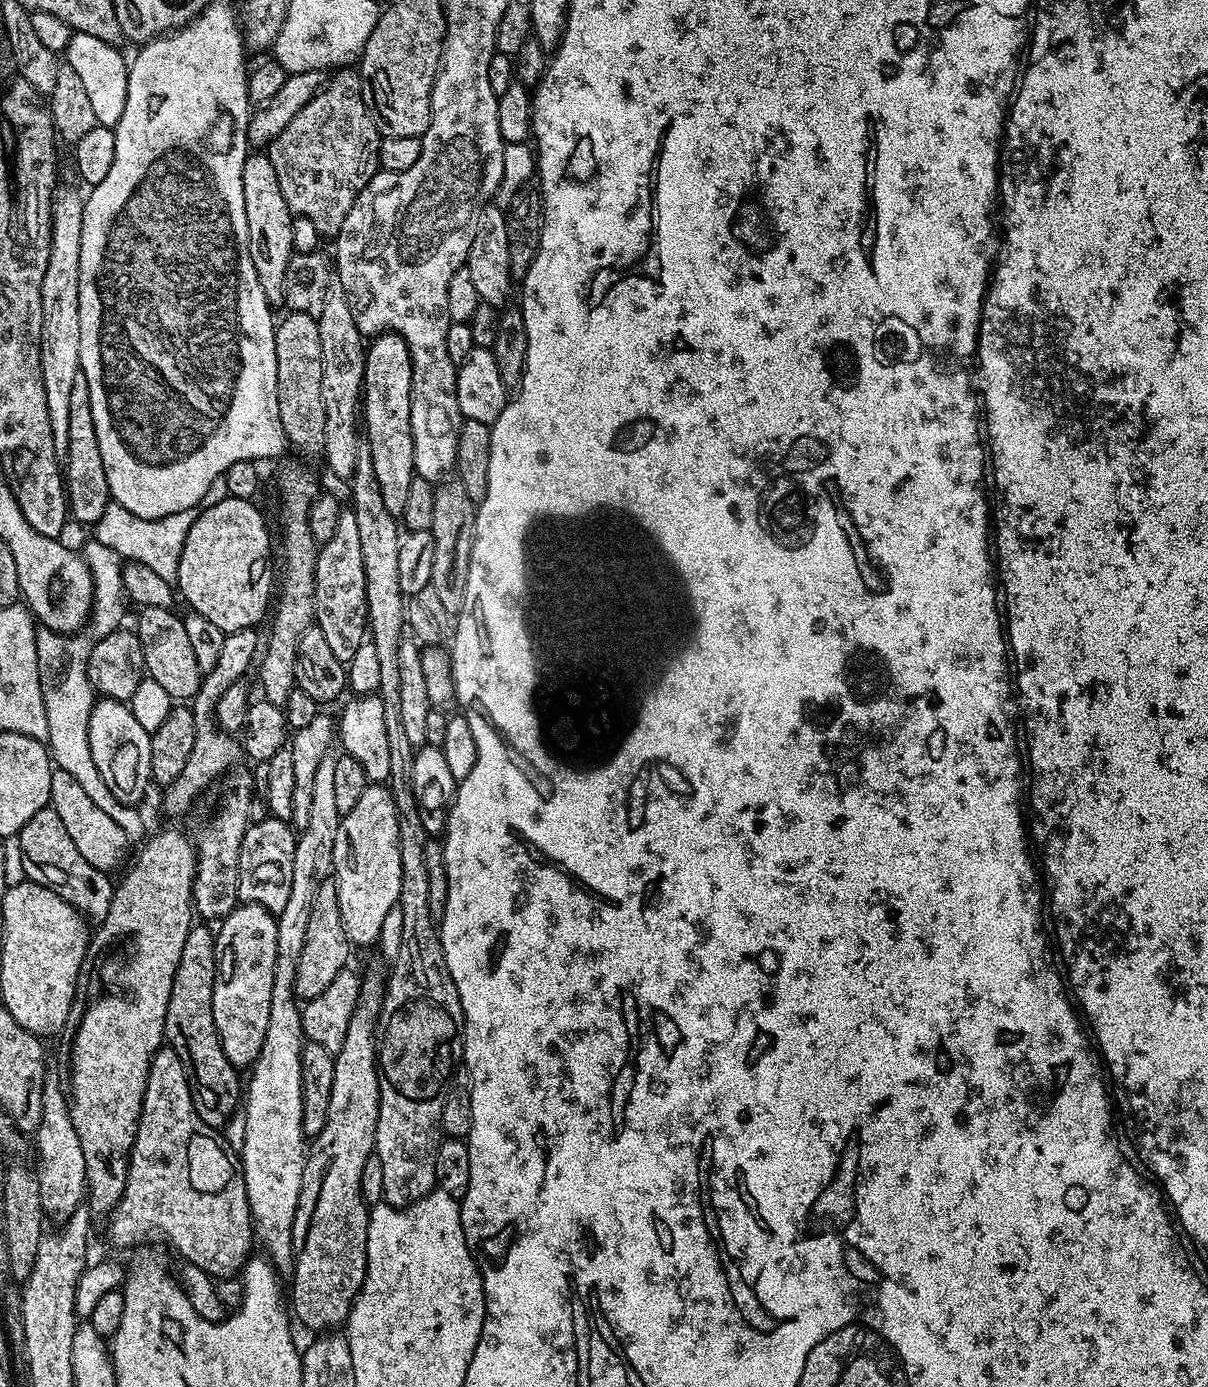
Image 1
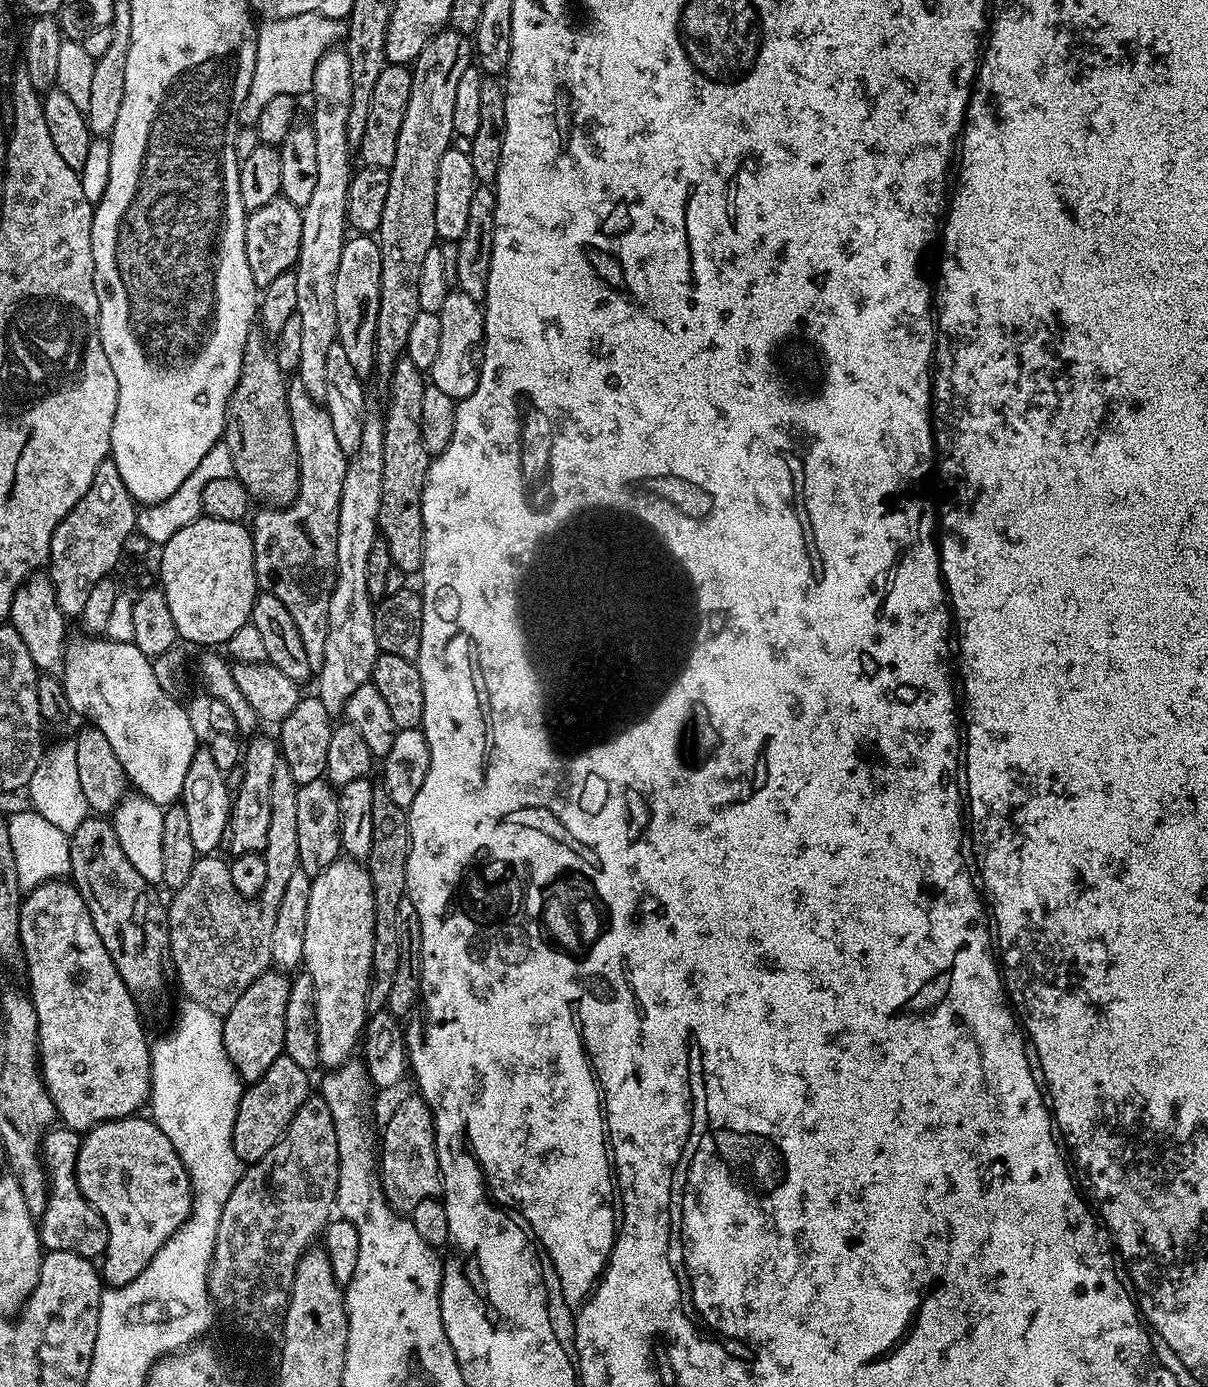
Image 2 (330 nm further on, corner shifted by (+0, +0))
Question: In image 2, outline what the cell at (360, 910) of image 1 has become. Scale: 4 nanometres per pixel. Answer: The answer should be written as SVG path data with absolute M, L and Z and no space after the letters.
M351 858L336 860L322 874L312 877L310 910L306 910L306 946L303 971L314 978L318 1058L325 1069L337 1068L357 1051L368 1011L368 983L372 977L370 954L374 954L374 894L367 867Z

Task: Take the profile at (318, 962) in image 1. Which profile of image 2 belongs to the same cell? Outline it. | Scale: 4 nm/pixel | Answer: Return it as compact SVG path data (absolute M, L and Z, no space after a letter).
M269 970L264 972L234 1002L234 1006L223 1017L224 1021L224 1045L226 1054L230 1058L232 1065L236 1067L236 1072L240 1075L241 1081L251 1082L262 1078L266 1070L270 1070L270 1062L278 1058L284 1051L284 1023L286 1022L286 998L290 994L290 980L285 973L279 970Z

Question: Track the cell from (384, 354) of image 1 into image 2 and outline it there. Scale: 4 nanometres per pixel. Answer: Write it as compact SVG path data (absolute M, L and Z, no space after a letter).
M352 234L345 239L342 258L338 258L338 274L334 278L334 310L336 311L336 339L340 342L343 350L346 350L347 360L354 366L354 370L361 378L371 377L376 363L376 327L378 326L378 310L380 309L380 283L382 282L382 254L380 245L371 235Z

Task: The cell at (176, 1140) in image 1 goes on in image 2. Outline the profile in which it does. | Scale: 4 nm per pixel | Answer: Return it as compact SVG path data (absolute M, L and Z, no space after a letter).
M56 1126L42 1141L42 1163L48 1174L46 1210L38 1218L40 1243L50 1252L73 1252L89 1258L103 1257L108 1245L108 1227L94 1206L76 1185L76 1152L80 1149L77 1133Z

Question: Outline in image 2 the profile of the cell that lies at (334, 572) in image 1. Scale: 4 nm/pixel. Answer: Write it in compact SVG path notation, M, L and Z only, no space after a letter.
M299 378L288 384L288 405L290 406L290 422L294 426L294 442L298 450L298 466L300 467L300 485L298 494L292 503L283 508L271 506L261 507L256 517L250 520L252 545L254 546L254 570L260 592L269 592L290 610L290 618L294 618L294 626L298 626L298 634L302 638L302 646L306 650L306 658L310 658L313 673L322 670L322 658L326 658L326 630L330 626L330 594L334 594L336 581L336 563L338 562L338 506L342 502L342 481L346 479L348 456L344 455L334 435L330 414L321 401L310 398L306 394L306 386L302 386Z

